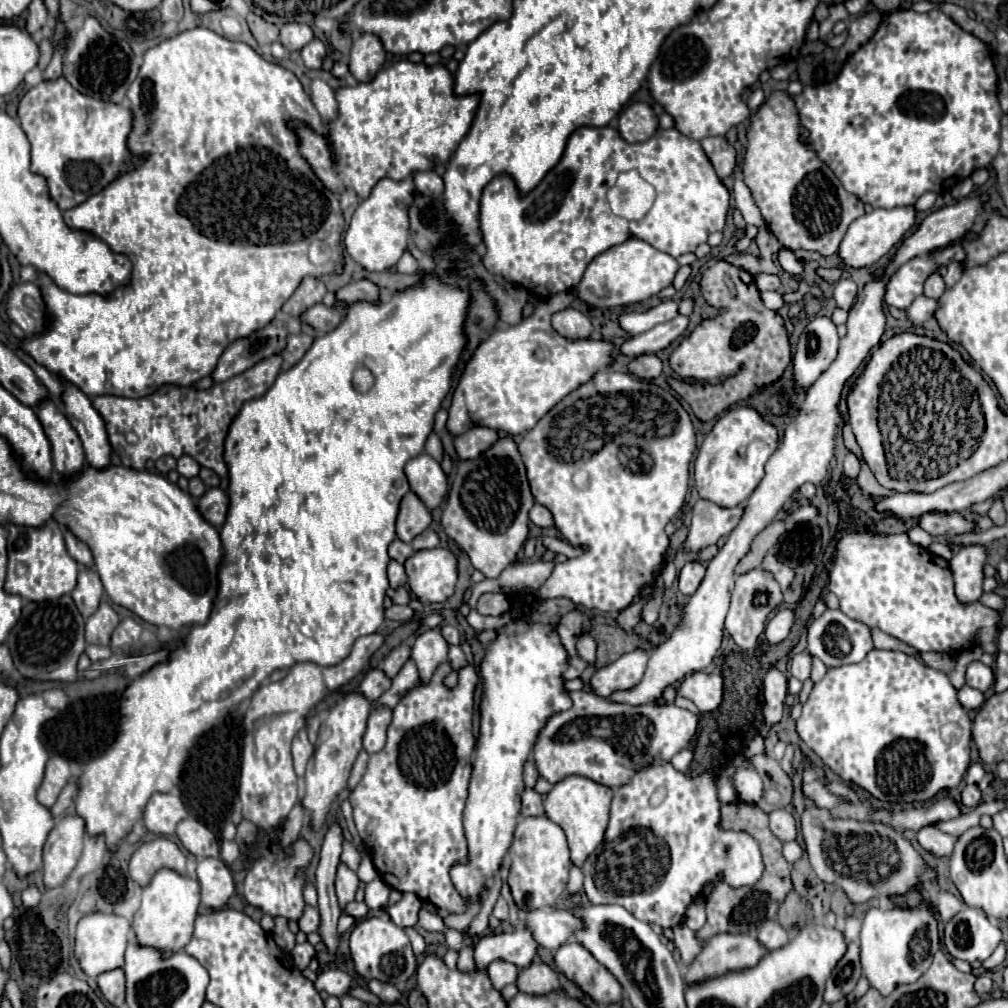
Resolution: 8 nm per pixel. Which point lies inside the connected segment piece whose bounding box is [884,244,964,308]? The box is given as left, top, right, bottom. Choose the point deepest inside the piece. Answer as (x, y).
(905, 285)

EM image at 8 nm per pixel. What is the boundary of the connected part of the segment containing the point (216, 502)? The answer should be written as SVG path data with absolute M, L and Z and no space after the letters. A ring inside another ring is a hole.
M208 488L204 496L198 500L198 510L206 522L214 528L220 528L226 520L228 512L228 496L220 488Z

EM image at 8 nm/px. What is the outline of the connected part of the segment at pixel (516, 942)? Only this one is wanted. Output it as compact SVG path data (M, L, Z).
M518 926L512 934L488 934L480 938L474 948L474 960L478 970L484 970L492 960L502 958L518 968L532 962L538 952L538 944L526 926Z

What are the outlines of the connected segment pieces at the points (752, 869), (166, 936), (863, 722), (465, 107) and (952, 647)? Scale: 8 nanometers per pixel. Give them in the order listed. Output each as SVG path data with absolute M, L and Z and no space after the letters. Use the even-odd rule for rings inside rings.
M672 764L650 766L650 768L642 770L642 772L636 772L630 784L614 790L614 798L612 798L612 806L610 806L610 824L606 828L604 842L588 856L588 860L582 866L582 872L584 872L584 892L586 892L588 900L592 904L618 904L618 906L626 908L632 916L636 916L642 922L656 922L662 928L674 928L676 924L680 924L684 920L686 906L700 894L704 884L712 882L718 874L724 874L722 880L726 880L734 888L746 886L746 884L756 884L760 880L760 876L762 876L762 854L758 852L758 842L750 834L746 834L746 832L730 832L730 830L718 828L718 816L720 816L720 802L718 802L718 796L716 796L716 780L714 780L714 776L700 774L700 776L688 778L682 772L676 772Z
M168 868L158 870L152 882L142 890L142 904L132 920L132 930L140 946L150 946L162 952L162 958L170 958L180 952L192 936L194 920L200 904L198 880L192 876L180 876Z
M874 648L858 664L830 668L826 676L814 684L796 726L800 738L844 782L852 782L874 798L890 804L926 802L940 790L952 790L962 782L970 766L972 720L968 710L958 702L956 688L944 672L904 652ZM944 728L948 728L948 740L942 732Z
M402 58L394 66L380 70L372 82L358 84L354 88L338 88L336 100L340 104L340 116L328 124L332 150L336 152L336 162L332 160L332 150L328 148L328 142L322 136L314 134L308 126L300 122L292 122L292 128L300 136L302 156L310 162L316 176L326 184L326 188L330 188L336 194L340 194L346 188L354 188L360 198L366 198L376 186L376 182L384 176L392 180L404 180L412 172L432 170L436 164L446 164L454 156L454 150L472 126L480 94L454 94L454 78L450 70L442 64L426 66L423 62L414 63Z
M866 530L844 532L836 548L836 560L830 570L828 592L836 594L840 600L840 610L854 620L862 620L870 628L880 628L882 632L900 638L902 642L914 646L920 652L958 652L972 646L976 632L980 634L982 646L986 652L996 654L994 638L998 634L998 612L992 608L974 602L970 606L958 604L954 596L954 580L950 566L944 558L930 554L926 548L920 548L908 540L906 534L878 536Z

